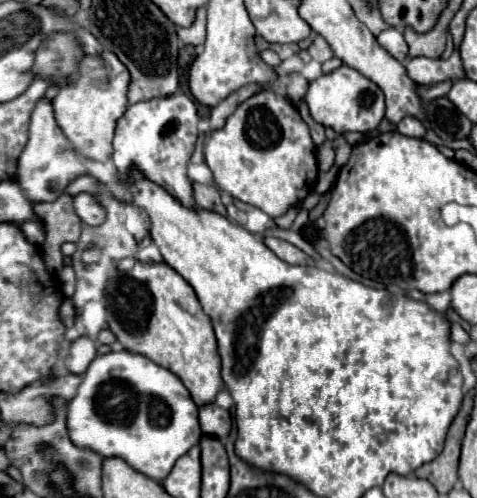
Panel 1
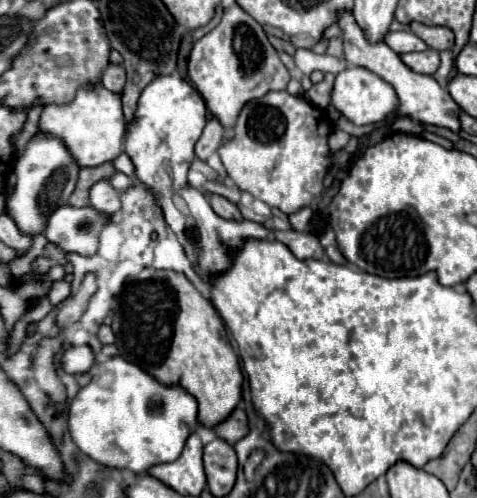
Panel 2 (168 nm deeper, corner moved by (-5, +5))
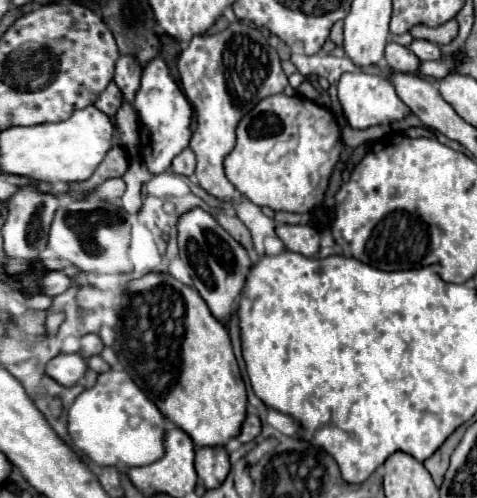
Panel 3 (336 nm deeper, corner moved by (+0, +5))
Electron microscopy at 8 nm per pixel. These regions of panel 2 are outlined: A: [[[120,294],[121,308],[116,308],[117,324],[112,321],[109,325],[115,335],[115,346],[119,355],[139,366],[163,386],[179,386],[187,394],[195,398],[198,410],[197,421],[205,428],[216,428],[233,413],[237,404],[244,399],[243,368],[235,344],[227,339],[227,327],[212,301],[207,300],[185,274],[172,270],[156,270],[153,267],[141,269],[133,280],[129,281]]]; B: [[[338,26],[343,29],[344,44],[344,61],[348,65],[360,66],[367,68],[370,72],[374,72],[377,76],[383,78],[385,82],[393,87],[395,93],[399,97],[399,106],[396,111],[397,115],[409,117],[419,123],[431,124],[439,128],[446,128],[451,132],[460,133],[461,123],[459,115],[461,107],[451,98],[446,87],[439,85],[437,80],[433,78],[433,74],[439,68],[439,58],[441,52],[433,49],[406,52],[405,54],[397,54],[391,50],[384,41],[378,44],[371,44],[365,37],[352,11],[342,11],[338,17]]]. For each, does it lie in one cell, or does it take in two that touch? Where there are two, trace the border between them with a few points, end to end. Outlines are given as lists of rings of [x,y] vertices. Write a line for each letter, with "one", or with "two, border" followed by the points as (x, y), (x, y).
A: one
B: two, border (401, 55), (400, 59), (413, 71), (432, 75)

